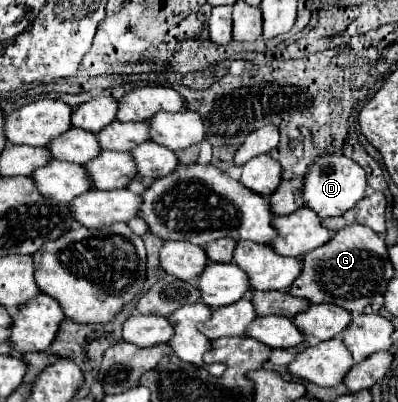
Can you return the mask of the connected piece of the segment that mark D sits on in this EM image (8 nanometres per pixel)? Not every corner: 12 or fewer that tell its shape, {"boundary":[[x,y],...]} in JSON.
{"boundary":[[322,155],[304,183],[304,205],[322,219],[366,195],[364,169]]}

